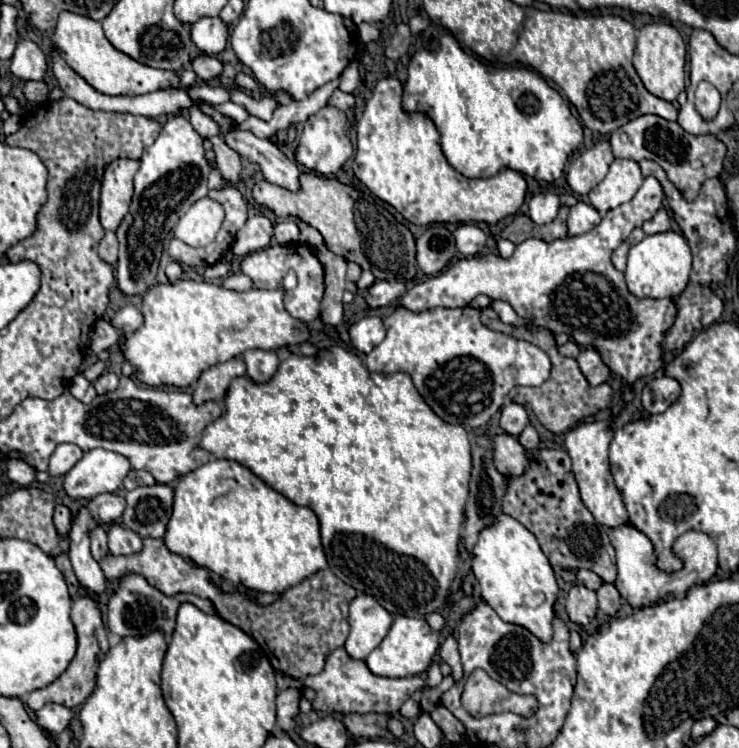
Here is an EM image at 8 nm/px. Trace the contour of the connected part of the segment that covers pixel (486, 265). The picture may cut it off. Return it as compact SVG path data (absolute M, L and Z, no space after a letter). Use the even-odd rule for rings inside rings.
M648 176L636 196L616 210L610 210L594 230L552 242L528 238L516 246L510 258L502 258L500 254L460 258L436 276L414 284L398 298L396 306L404 306L412 312L462 308L478 294L484 294L492 300L508 302L520 316L536 320L538 326L554 334L568 334L578 346L596 348L604 364L626 382L652 376L664 366L662 344L666 332L674 324L676 302L672 298L652 300L630 294L624 274L612 266L610 254L636 226L642 226L654 216L662 200L664 192L660 182Z

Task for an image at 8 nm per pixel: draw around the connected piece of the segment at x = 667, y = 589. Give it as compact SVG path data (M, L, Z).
M632 524L608 528L608 536L616 550L618 576L616 576L614 586L632 608L656 604L672 594L677 598L683 598L691 586L708 582L716 574L716 568L718 568L716 544L704 532L686 532L674 542L674 556L682 560L682 568L678 572L662 572L656 566L654 544L650 542L646 534L636 530Z

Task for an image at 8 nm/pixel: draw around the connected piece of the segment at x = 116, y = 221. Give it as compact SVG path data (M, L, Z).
M114 160L104 172L102 196L100 196L100 222L104 230L116 232L124 220L134 194L134 174L138 172L138 160Z

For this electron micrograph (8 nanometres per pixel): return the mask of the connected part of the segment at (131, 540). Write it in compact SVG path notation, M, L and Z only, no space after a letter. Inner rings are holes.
M110 524L108 548L112 554L134 554L142 550L142 538L122 524Z

